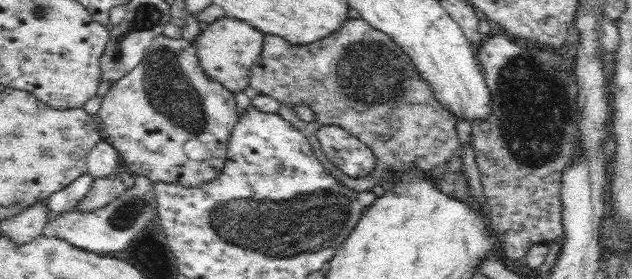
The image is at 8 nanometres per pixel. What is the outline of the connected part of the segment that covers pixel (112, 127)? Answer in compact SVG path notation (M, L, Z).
M164 35L156 36L151 42L143 61L112 84L103 96L97 123L103 138L116 148L127 172L146 176L152 182L198 187L218 177L224 167L228 142L239 118L235 94L206 76L193 42Z

